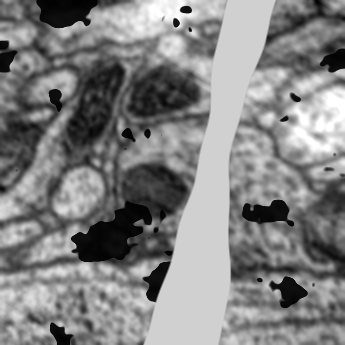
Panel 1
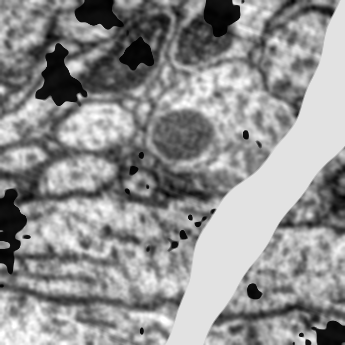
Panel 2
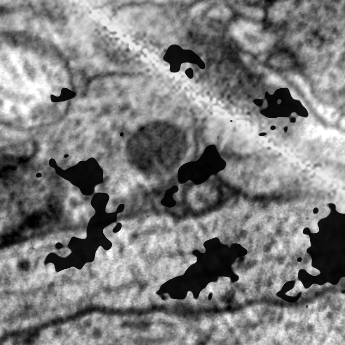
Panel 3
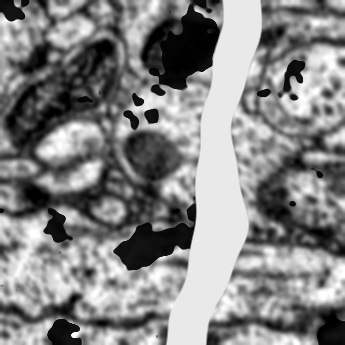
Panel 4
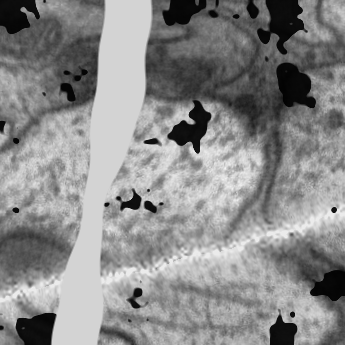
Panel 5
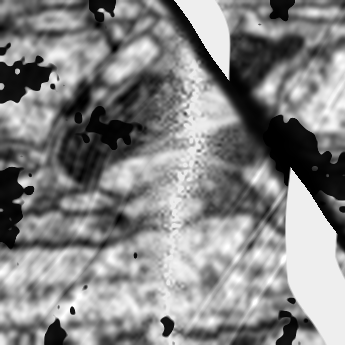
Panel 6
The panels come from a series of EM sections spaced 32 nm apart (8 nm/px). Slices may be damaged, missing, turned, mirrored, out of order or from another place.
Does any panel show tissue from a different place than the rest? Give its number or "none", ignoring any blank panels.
5

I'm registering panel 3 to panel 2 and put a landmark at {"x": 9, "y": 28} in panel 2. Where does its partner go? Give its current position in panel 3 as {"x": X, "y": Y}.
{"x": 331, "y": 38}

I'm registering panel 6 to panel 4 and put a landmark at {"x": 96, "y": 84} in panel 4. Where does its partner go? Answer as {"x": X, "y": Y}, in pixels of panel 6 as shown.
{"x": 150, "y": 119}

